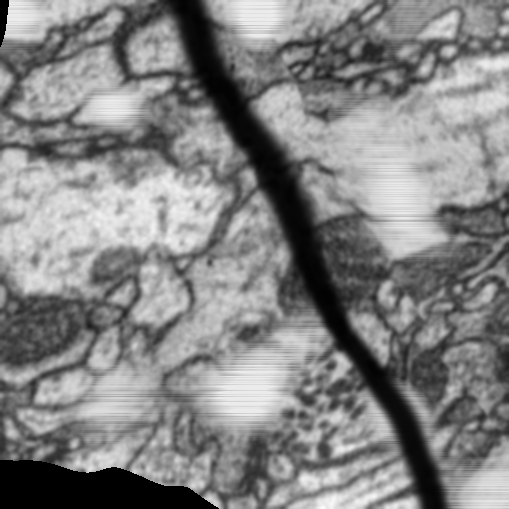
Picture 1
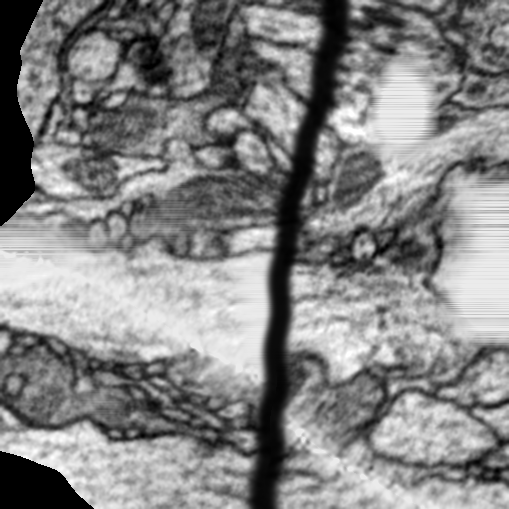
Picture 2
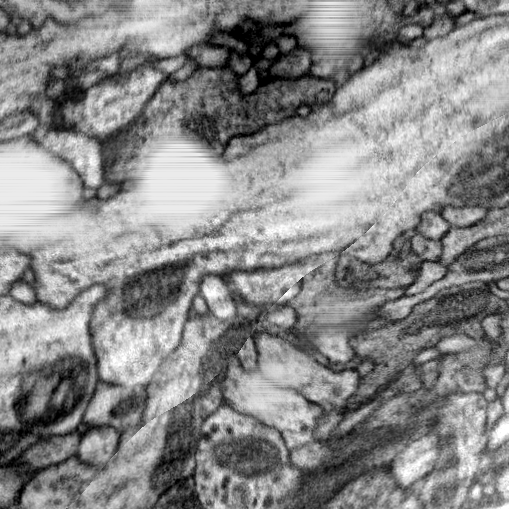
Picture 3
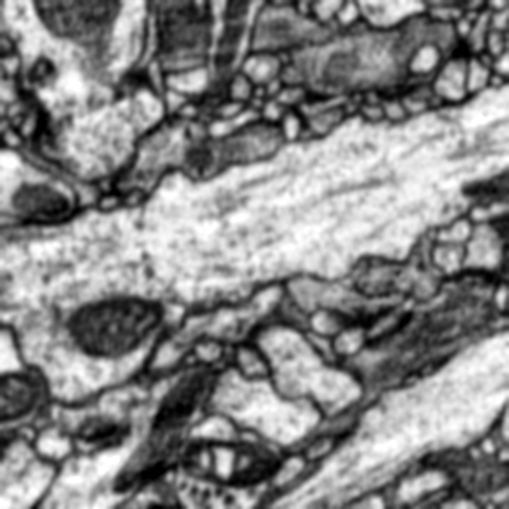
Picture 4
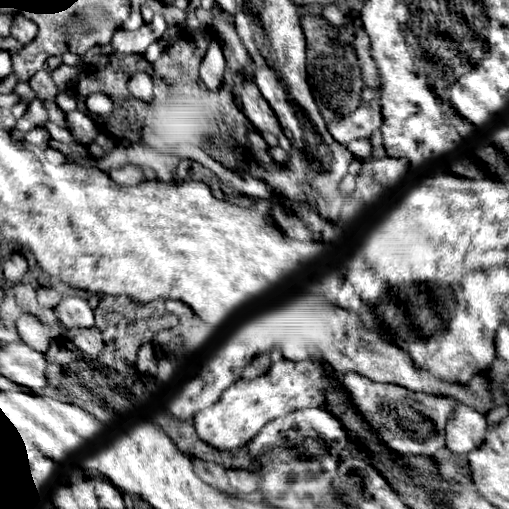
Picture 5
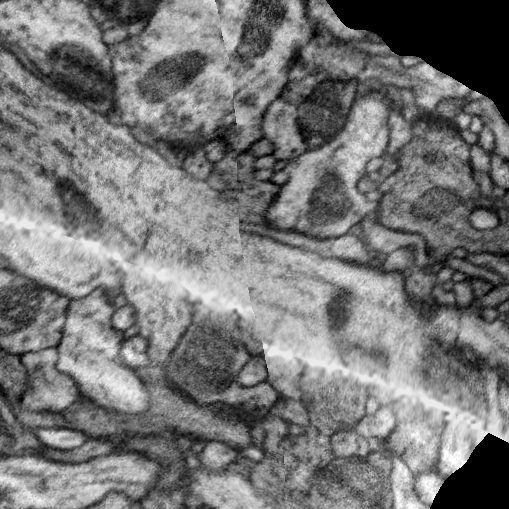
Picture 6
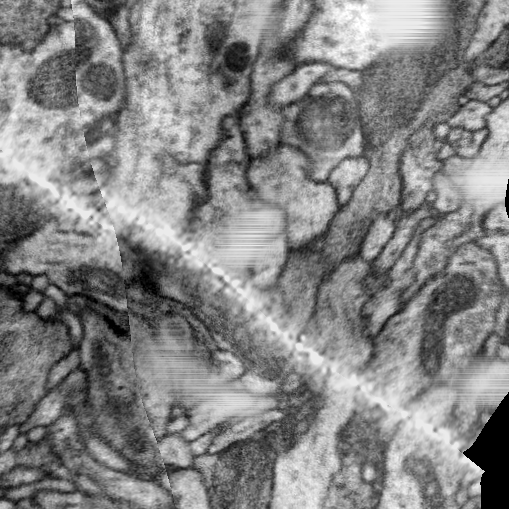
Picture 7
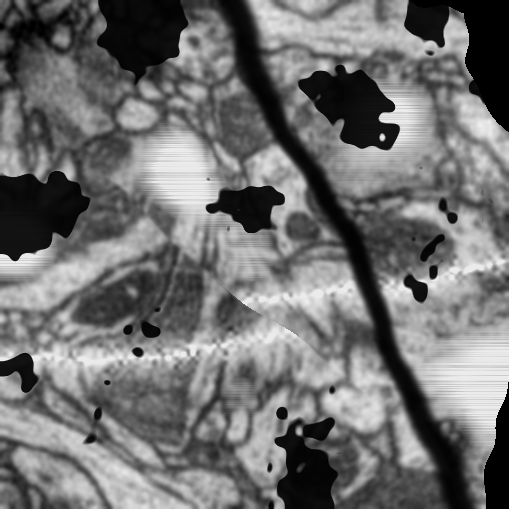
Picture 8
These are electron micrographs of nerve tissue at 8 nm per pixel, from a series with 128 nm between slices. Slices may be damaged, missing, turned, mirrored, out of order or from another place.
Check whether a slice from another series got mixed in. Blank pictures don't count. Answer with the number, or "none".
none

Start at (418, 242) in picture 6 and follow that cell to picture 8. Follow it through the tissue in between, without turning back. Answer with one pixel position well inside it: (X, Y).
(177, 103)

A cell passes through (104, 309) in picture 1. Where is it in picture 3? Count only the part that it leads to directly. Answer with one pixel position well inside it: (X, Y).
(48, 451)

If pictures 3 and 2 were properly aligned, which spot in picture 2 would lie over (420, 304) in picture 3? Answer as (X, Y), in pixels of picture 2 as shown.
(156, 151)

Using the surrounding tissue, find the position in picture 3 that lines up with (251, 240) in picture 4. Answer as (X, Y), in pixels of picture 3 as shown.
(268, 215)

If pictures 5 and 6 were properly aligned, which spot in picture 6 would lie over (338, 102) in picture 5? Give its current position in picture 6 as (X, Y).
(318, 113)

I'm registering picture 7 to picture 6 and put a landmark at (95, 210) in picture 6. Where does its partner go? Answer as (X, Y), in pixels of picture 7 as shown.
(206, 89)

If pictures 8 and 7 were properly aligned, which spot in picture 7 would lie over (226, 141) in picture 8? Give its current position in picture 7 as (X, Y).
(47, 222)

